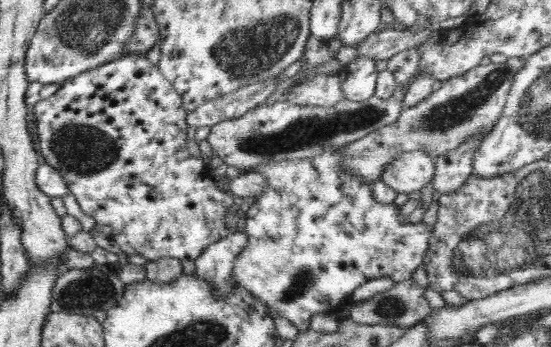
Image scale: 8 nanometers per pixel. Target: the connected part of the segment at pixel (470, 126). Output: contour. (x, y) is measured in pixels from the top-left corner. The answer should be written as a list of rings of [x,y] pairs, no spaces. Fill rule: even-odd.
[[[509,58],[508,62],[500,67],[493,62],[489,65],[478,65],[468,73],[459,77],[452,77],[446,82],[438,84],[437,90],[433,91],[421,103],[402,111],[396,123],[384,125],[377,131],[372,131],[364,137],[352,140],[342,146],[338,151],[339,167],[352,177],[359,178],[360,182],[372,186],[381,179],[382,174],[385,173],[394,159],[400,158],[403,154],[420,150],[435,159],[444,158],[452,151],[460,149],[460,146],[464,143],[471,143],[474,142],[474,139],[484,138],[489,132],[492,132],[496,123],[502,118],[514,75],[522,69],[523,63],[524,58]]]

